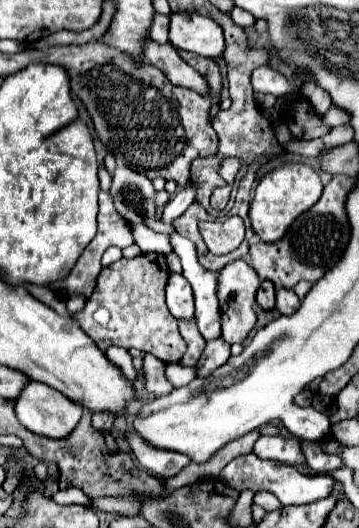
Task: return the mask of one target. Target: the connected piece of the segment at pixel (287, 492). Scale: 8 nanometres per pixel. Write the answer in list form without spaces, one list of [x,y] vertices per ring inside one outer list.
[[[253,453],[241,455],[241,457],[233,459],[231,463],[227,463],[227,467],[221,471],[219,479],[225,485],[231,485],[231,489],[235,489],[239,493],[245,491],[245,489],[251,489],[253,493],[257,493],[257,491],[269,491],[283,505],[309,505],[309,503],[315,503],[319,499],[325,499],[325,497],[329,497],[333,493],[335,483],[337,483],[337,479],[331,477],[331,475],[305,477],[305,475],[299,475],[297,469],[293,469],[293,467],[289,467],[285,463],[263,461],[257,455],[253,455]]]

